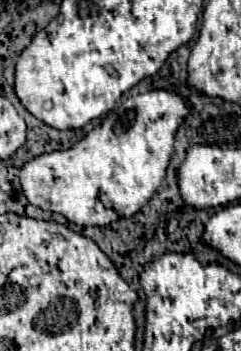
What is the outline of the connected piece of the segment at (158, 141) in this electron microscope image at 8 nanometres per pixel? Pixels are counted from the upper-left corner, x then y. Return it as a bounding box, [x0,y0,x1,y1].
[20,90,190,226]

